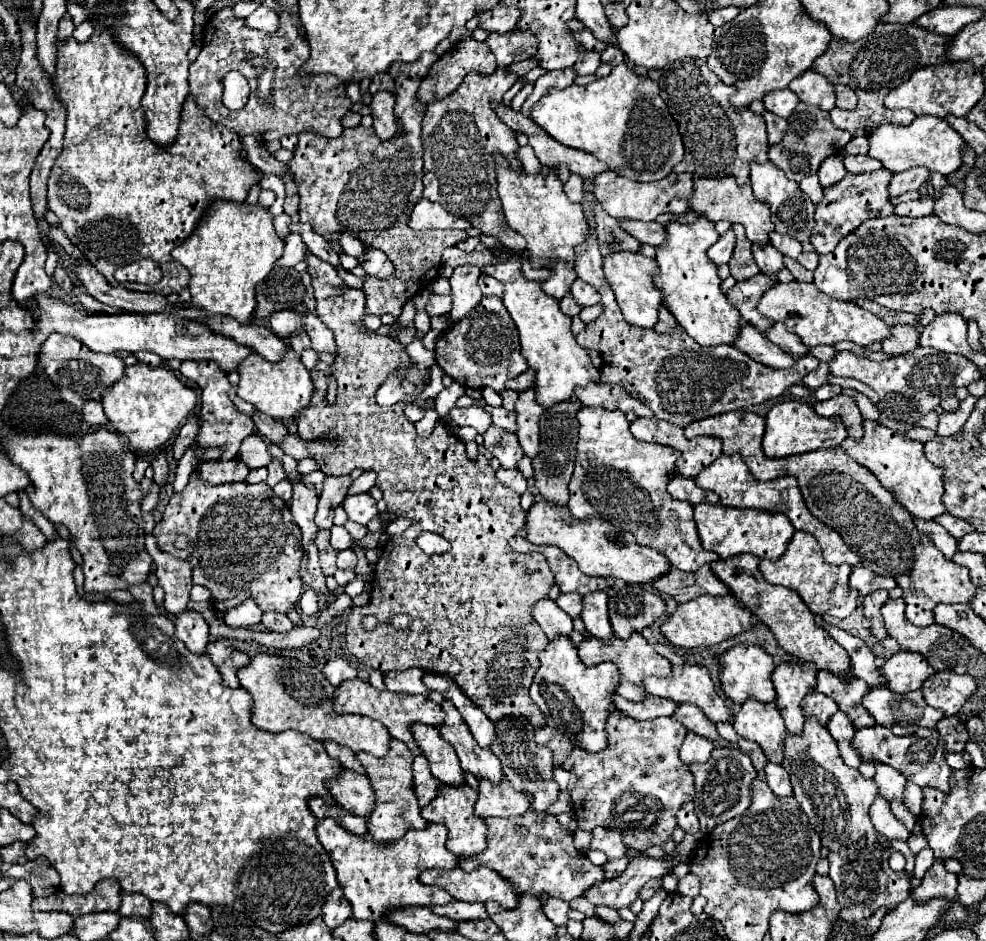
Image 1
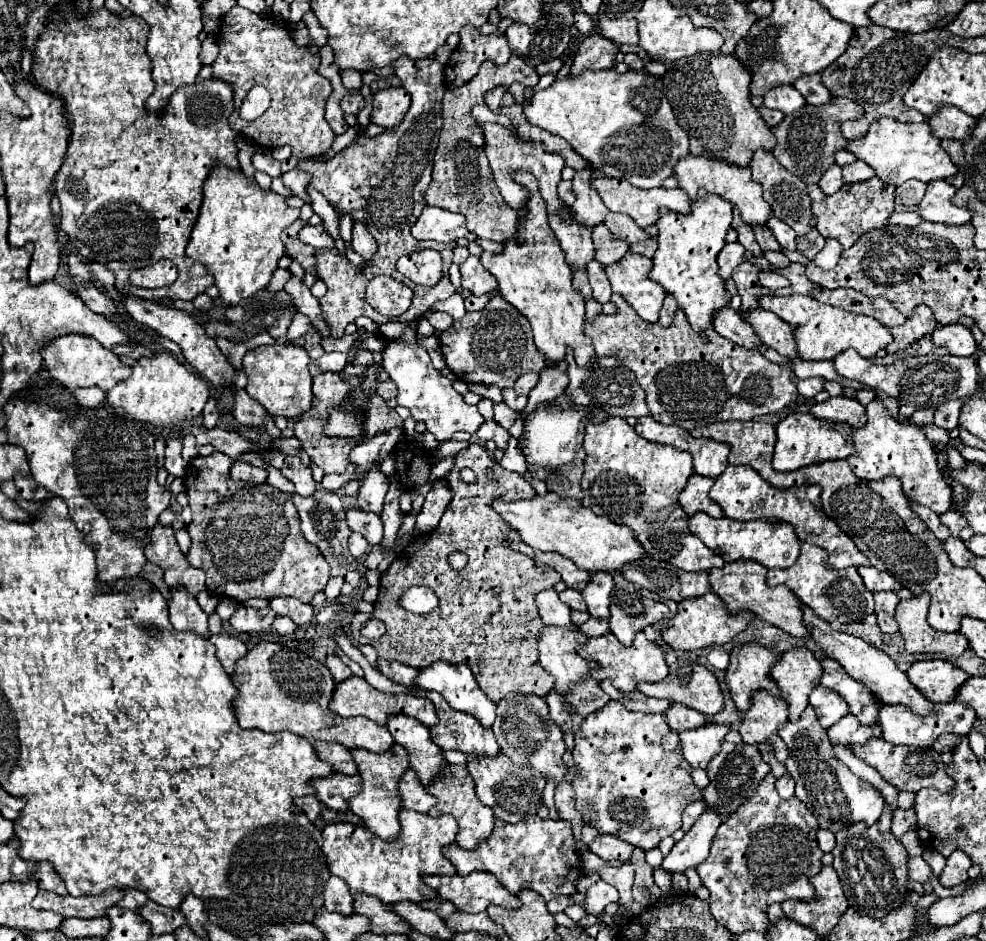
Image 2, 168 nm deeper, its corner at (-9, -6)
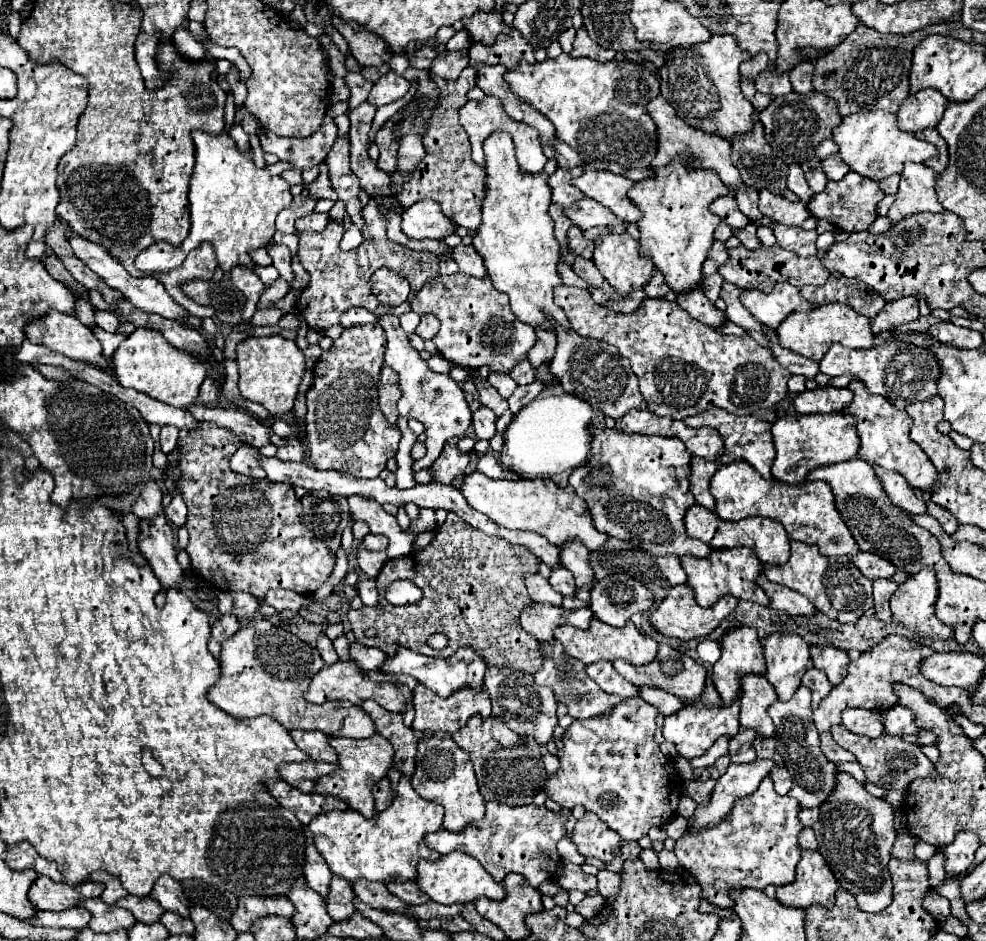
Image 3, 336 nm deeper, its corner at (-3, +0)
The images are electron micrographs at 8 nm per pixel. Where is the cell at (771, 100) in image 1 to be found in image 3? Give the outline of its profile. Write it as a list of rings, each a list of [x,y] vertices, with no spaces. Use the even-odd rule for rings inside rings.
[[[768,66],[768,70],[764,74],[758,76],[758,80],[754,84],[756,84],[756,90],[758,92],[764,92],[764,94],[768,94],[772,98],[786,96],[788,92],[792,92],[792,84],[788,80],[788,74],[774,76],[774,72],[772,72],[770,66]]]

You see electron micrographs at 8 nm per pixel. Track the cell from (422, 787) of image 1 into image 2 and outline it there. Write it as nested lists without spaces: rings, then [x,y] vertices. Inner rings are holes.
[[[408,770],[404,778],[400,778],[400,804],[416,812],[428,812],[436,804],[436,798],[426,792],[414,770]]]

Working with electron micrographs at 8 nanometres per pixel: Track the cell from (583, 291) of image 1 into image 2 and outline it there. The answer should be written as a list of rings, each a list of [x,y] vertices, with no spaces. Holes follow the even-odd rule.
[[[592,260],[592,262],[588,262],[586,270],[588,270],[588,276],[590,276],[590,284],[592,284],[592,296],[594,296],[600,304],[610,302],[612,288],[610,288],[608,276],[606,276],[606,272],[604,272],[604,266],[598,264],[596,260]]]

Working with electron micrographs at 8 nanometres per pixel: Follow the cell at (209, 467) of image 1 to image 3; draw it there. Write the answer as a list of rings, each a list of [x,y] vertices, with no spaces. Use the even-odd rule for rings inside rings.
[[[250,446],[238,448],[236,454],[234,454],[232,460],[230,460],[232,472],[246,474],[246,476],[252,476],[252,478],[264,478],[266,472],[260,468],[258,456],[260,456],[260,452],[258,452],[256,448],[250,448]]]

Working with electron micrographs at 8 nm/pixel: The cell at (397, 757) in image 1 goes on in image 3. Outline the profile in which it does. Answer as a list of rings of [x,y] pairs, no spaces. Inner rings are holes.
[[[374,734],[364,740],[334,738],[334,736],[330,736],[328,740],[338,752],[338,772],[332,772],[330,776],[322,776],[316,792],[322,796],[332,796],[332,798],[348,802],[348,806],[354,808],[356,812],[360,812],[364,818],[376,816],[378,812],[374,808],[372,788],[376,782],[380,782],[388,774],[388,770],[394,762],[394,748],[392,748],[390,740],[386,740],[380,734]]]

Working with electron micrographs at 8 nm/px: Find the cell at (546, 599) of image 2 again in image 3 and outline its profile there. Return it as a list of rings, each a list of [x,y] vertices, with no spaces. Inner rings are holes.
[[[540,574],[526,576],[526,588],[528,588],[530,598],[538,604],[552,604],[552,606],[562,604],[562,596],[558,596],[558,592],[552,590],[550,582],[546,578],[542,578]]]

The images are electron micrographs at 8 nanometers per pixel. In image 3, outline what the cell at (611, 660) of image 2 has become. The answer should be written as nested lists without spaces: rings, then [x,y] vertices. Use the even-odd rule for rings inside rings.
[[[592,618],[590,622],[590,628],[588,630],[578,630],[574,626],[562,626],[554,632],[556,640],[562,642],[564,650],[580,660],[582,664],[594,664],[594,662],[600,662],[600,660],[608,660],[608,662],[614,662],[616,658],[622,658],[634,666],[644,666],[644,664],[650,664],[650,660],[656,658],[656,640],[644,636],[632,622],[626,624],[626,628],[610,628],[606,624],[602,624],[598,618]]]

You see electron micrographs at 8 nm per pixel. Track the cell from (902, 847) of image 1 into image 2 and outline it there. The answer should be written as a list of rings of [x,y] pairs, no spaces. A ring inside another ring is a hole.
[[[896,808],[894,810],[894,818],[892,818],[892,834],[900,839],[900,836],[908,830],[914,830],[916,828],[916,814],[914,810],[902,810],[902,808]]]

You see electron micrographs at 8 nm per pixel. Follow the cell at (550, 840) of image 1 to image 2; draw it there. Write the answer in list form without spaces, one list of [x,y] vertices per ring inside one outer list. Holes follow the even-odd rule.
[[[524,818],[516,824],[496,820],[492,834],[480,842],[478,850],[460,850],[460,846],[444,846],[444,856],[456,866],[460,876],[466,876],[474,870],[490,872],[498,882],[512,894],[518,894],[524,888],[536,890],[546,902],[556,896],[572,896],[576,892],[580,870],[580,856],[574,850],[572,826],[564,820],[552,818]]]

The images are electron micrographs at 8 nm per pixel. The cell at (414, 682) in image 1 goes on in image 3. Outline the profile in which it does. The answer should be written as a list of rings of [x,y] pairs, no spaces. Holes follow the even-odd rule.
[[[354,642],[350,644],[350,658],[356,660],[364,670],[380,670],[388,656],[378,648],[368,648],[368,646]]]

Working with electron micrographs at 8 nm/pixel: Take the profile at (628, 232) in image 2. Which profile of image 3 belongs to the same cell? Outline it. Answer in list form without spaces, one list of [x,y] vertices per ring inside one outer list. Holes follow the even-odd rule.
[[[582,198],[578,202],[578,206],[574,206],[570,212],[566,212],[566,216],[572,220],[572,224],[580,226],[582,230],[612,228],[620,222],[606,206],[602,206],[600,202],[592,200],[592,198]]]

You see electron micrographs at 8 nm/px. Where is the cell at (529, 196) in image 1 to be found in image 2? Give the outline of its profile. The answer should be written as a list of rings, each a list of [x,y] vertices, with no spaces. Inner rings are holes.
[[[478,122],[478,126],[482,126],[482,134],[484,134],[484,152],[486,152],[486,158],[490,162],[490,170],[494,174],[494,184],[498,186],[500,194],[504,196],[506,204],[510,208],[514,208],[518,212],[518,216],[524,216],[524,206],[526,206],[526,200],[528,200],[528,192],[516,184],[512,180],[512,172],[514,170],[528,170],[532,172],[536,178],[538,178],[538,184],[540,184],[540,192],[542,192],[542,198],[546,200],[548,204],[548,212],[566,212],[568,206],[558,198],[556,194],[556,186],[560,182],[560,172],[564,168],[564,158],[558,156],[558,154],[550,154],[542,148],[542,144],[534,144],[534,142],[526,142],[522,140],[520,136],[514,136],[506,126],[500,126],[500,124],[492,124],[492,122]]]

